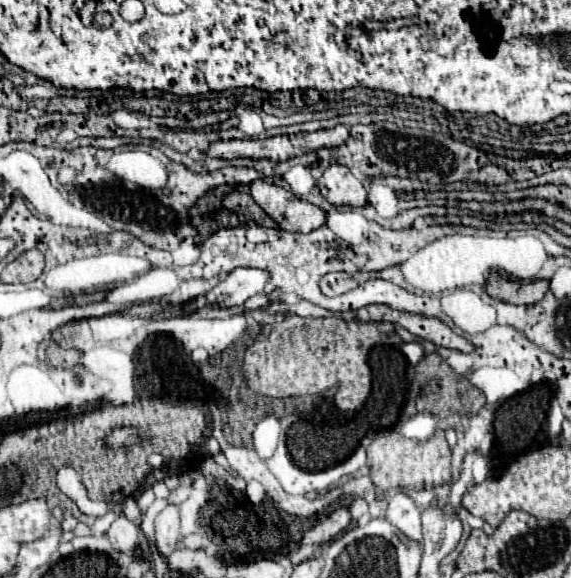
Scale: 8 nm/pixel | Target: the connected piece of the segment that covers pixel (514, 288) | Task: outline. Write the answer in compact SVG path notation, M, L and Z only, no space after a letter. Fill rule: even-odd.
M493 272L485 282L487 294L493 298L499 298L503 302L511 304L537 304L545 292L549 290L547 280L533 280L533 282L521 282L521 280L509 280L501 276L499 272Z

